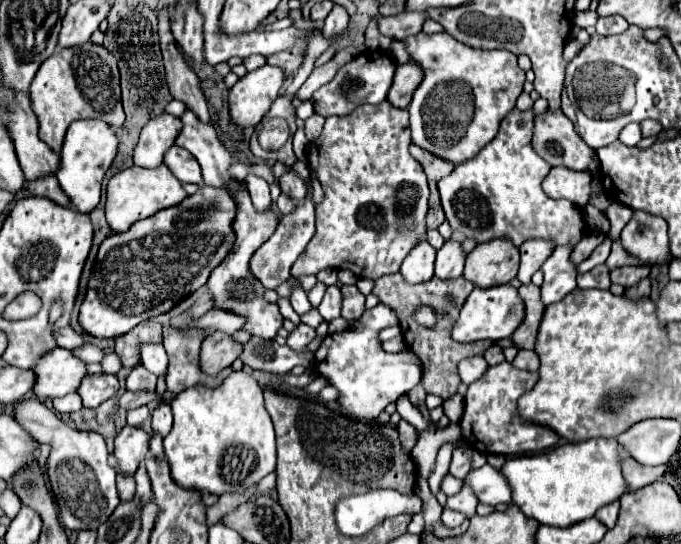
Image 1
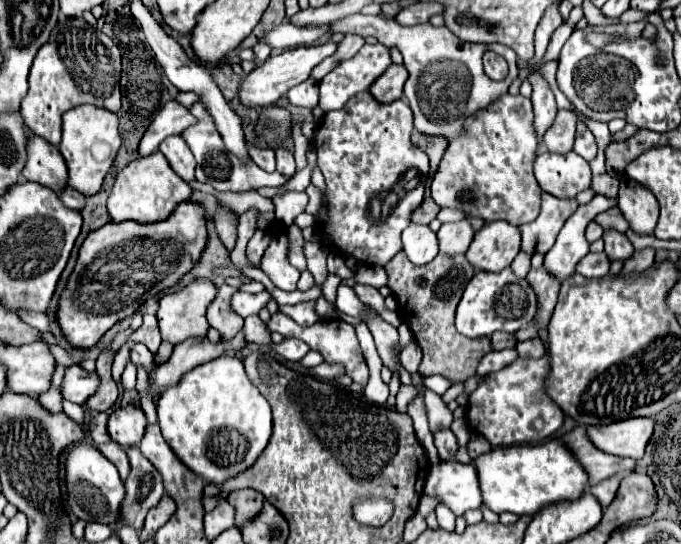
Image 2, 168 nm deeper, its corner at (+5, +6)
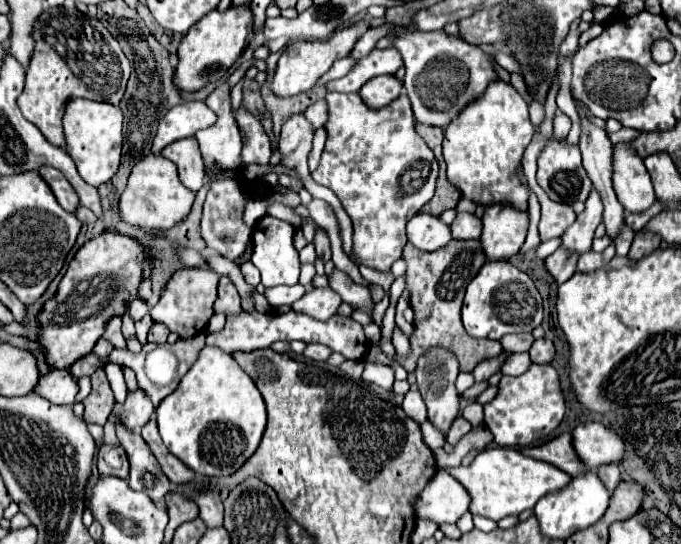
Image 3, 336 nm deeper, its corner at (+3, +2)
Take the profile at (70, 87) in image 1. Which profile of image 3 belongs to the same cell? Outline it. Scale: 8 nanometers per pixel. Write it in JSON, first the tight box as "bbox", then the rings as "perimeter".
{"bbox":[17,6,131,148],"perimeter":[[[75,6],[47,8],[39,16],[39,24],[35,24],[33,38],[35,52],[29,62],[25,90],[17,98],[17,106],[51,144],[65,148],[61,118],[67,102],[73,98],[87,98],[117,106],[123,98],[131,64],[109,30],[97,18],[81,14]]]}

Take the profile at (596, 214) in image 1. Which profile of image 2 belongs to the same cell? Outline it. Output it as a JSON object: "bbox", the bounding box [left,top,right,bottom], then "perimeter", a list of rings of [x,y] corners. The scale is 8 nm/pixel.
{"bbox":[595,206,629,232],"perimeter":[[[617,206],[611,208],[609,212],[599,214],[599,216],[595,218],[595,222],[601,224],[603,228],[615,228],[615,230],[619,230],[619,232],[625,232],[625,230],[629,228],[629,222],[625,220],[625,216],[621,214],[621,210],[619,210]]]}

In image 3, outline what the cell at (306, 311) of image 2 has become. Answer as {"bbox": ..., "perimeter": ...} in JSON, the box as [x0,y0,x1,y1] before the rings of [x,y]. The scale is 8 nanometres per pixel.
{"bbox":[291,288,341,320],"perimeter":[[[311,288],[305,292],[303,298],[291,304],[291,308],[299,314],[307,314],[315,320],[327,320],[331,318],[341,304],[341,298],[337,292],[329,288]]]}

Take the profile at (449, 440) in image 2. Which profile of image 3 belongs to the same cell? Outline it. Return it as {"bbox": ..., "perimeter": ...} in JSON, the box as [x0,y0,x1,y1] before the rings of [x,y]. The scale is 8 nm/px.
{"bbox":[417,348,459,434],"perimeter":[[[431,348],[427,354],[423,354],[417,362],[417,384],[419,384],[419,392],[427,404],[429,410],[429,422],[443,434],[449,432],[453,420],[459,414],[459,394],[455,390],[455,378],[459,374],[459,364],[455,360],[455,356],[447,350],[441,348]]]}

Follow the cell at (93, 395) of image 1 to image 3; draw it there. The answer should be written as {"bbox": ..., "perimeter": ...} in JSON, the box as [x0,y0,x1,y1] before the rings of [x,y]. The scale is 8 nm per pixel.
{"bbox":[35,368,79,406],"perimeter":[[[61,368],[61,370],[51,370],[47,376],[43,376],[35,392],[47,398],[51,404],[61,404],[61,406],[75,404],[79,384],[77,384],[77,378],[73,378],[69,368]]]}

